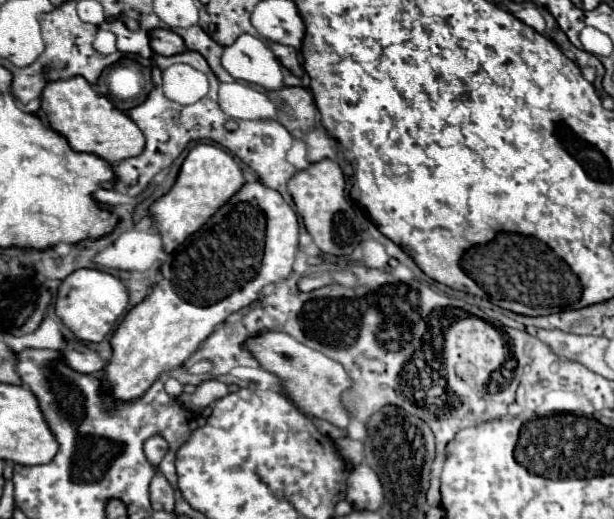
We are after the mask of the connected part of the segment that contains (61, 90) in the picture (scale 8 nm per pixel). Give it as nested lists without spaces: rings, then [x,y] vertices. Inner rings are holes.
[[[80,76],[48,82],[42,92],[42,112],[46,114],[52,130],[62,134],[74,152],[88,152],[108,164],[116,164],[140,154],[144,148],[144,134],[140,128],[106,96],[94,92],[94,88]]]

